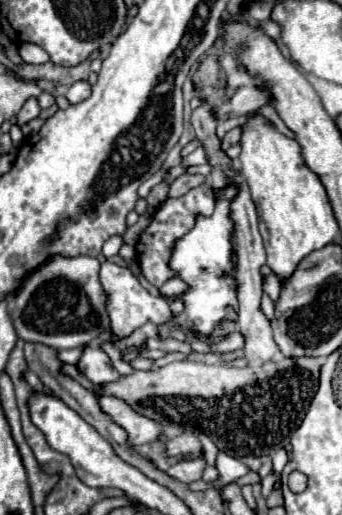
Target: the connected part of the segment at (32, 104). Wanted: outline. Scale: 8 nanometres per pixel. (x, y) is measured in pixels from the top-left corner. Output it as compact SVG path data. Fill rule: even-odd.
M31 98L29 102L25 102L23 104L23 108L19 110L19 114L17 114L17 124L19 126L25 126L27 122L31 122L33 118L37 118L39 116L39 104L37 104L37 100L35 98Z

